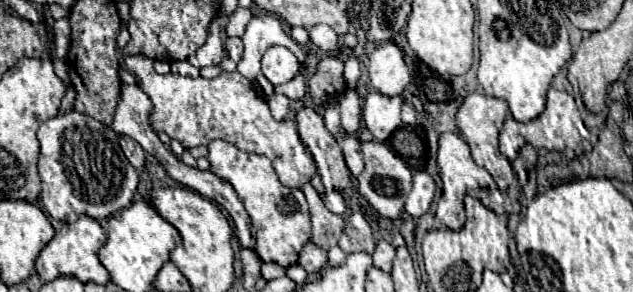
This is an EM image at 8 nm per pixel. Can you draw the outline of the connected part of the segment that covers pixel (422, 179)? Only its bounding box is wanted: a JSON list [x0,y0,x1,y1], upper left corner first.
[404,170,436,218]

